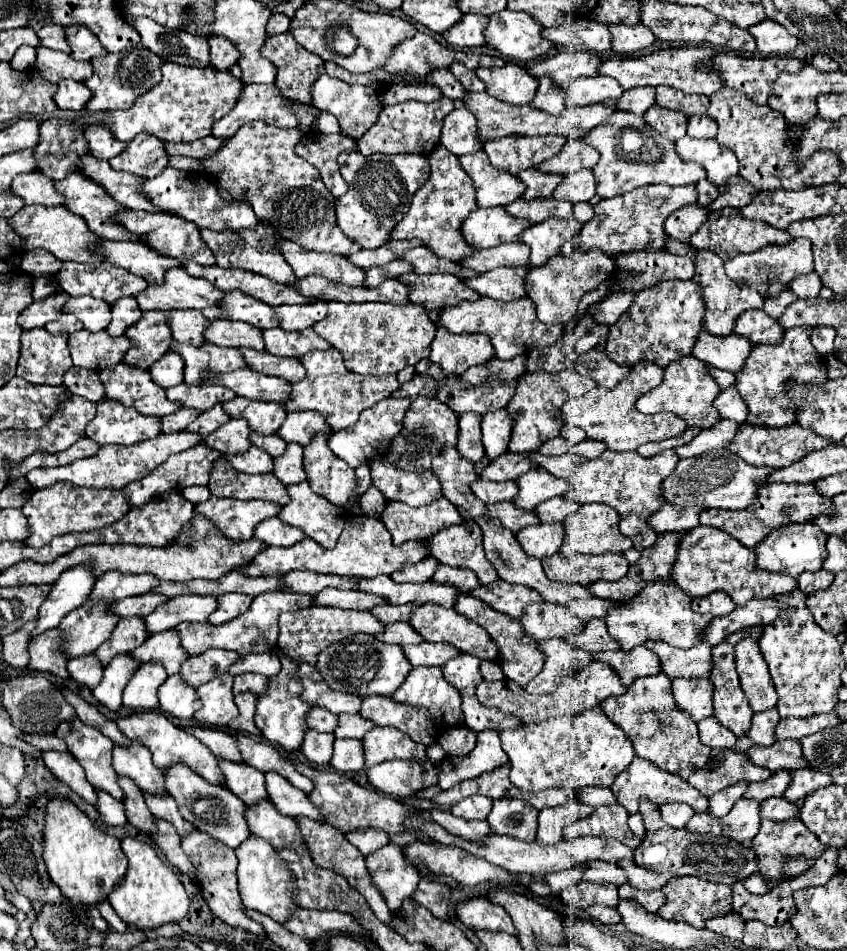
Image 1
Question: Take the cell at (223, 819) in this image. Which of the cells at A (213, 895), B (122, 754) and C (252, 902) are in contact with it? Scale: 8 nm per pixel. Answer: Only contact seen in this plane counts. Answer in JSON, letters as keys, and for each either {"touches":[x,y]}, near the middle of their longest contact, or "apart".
{"A":{"touches":[212,837]},"B":{"touches":[163,783]},"C":{"touches":[242,842]}}

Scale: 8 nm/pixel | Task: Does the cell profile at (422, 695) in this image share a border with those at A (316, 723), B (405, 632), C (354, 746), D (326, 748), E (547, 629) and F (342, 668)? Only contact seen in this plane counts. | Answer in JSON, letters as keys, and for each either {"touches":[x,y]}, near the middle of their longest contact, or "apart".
{"A":"apart","B":"apart","C":"apart","D":"apart","E":"apart","F":{"touches":[402,682]}}

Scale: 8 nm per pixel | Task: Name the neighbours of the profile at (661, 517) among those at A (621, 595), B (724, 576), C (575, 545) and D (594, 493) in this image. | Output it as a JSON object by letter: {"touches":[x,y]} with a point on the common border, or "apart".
{"A":{"touches":[671,531]},"B":{"touches":[692,528]},"C":"apart","D":{"touches":[650,516]}}

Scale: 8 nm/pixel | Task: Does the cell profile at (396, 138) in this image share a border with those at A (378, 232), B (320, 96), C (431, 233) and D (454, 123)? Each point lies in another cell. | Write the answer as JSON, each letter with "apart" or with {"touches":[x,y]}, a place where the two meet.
{"A":{"touches":[391,154]},"B":{"touches":[373,125]},"C":{"touches":[434,149]},"D":{"touches":[442,124]}}

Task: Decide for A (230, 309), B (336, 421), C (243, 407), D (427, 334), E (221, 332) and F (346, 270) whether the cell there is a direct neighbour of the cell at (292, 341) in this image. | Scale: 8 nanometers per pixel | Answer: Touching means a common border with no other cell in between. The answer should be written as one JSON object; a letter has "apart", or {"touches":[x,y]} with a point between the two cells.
{"A":{"touches":[271,328]},"B":{"touches":[316,349]},"C":"apart","D":{"touches":[322,337]},"E":{"touches":[263,340]},"F":"apart"}

